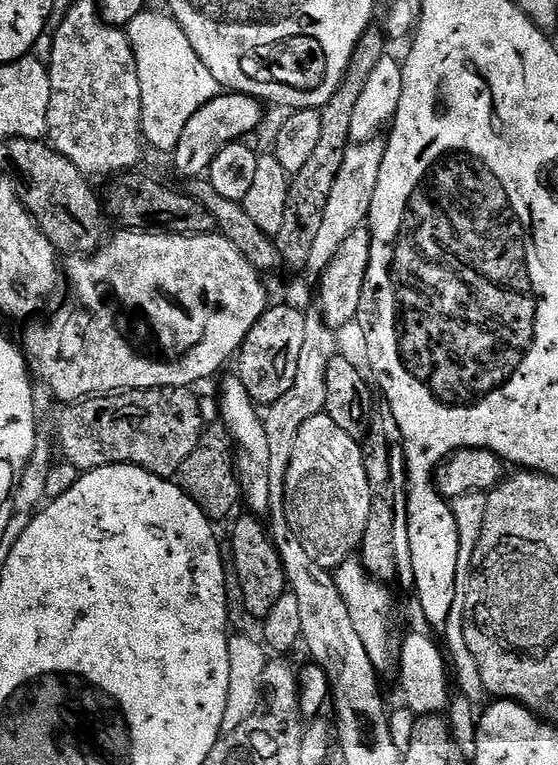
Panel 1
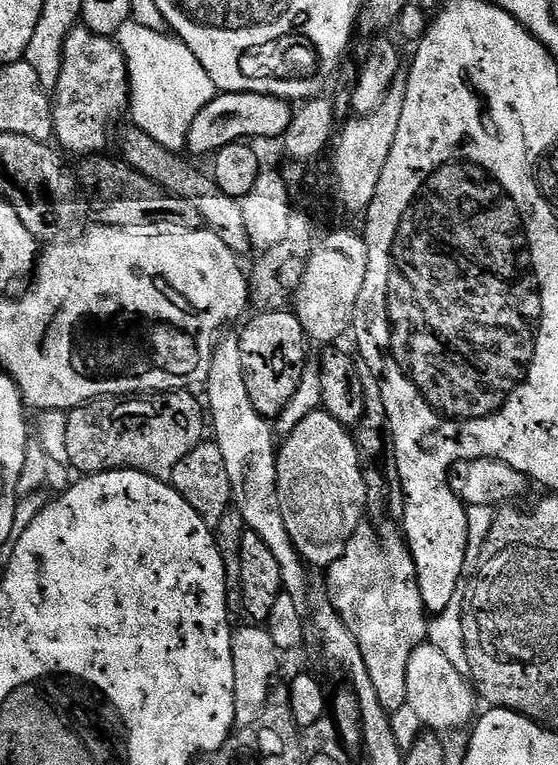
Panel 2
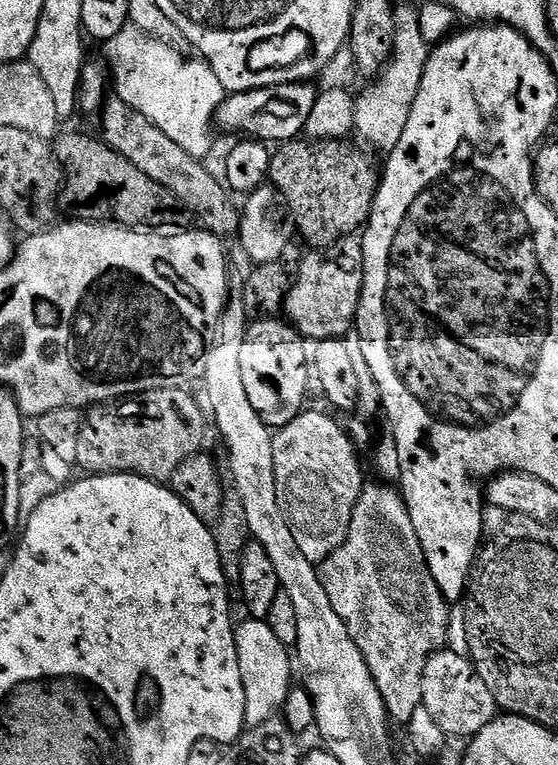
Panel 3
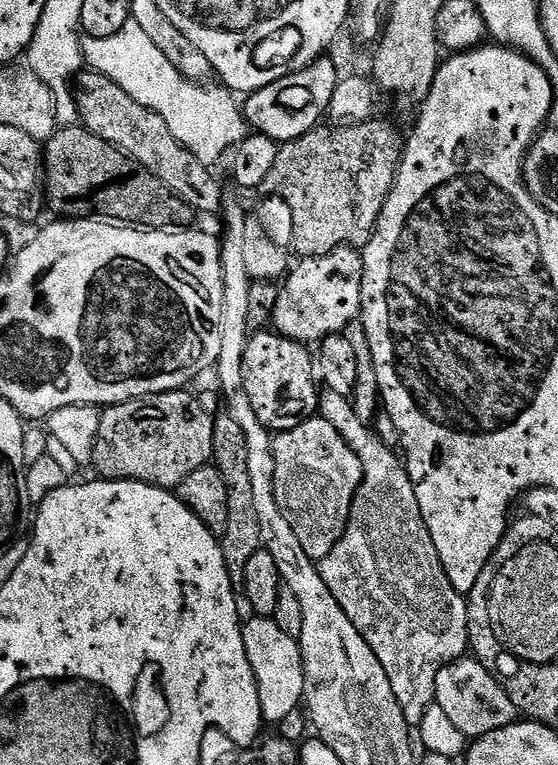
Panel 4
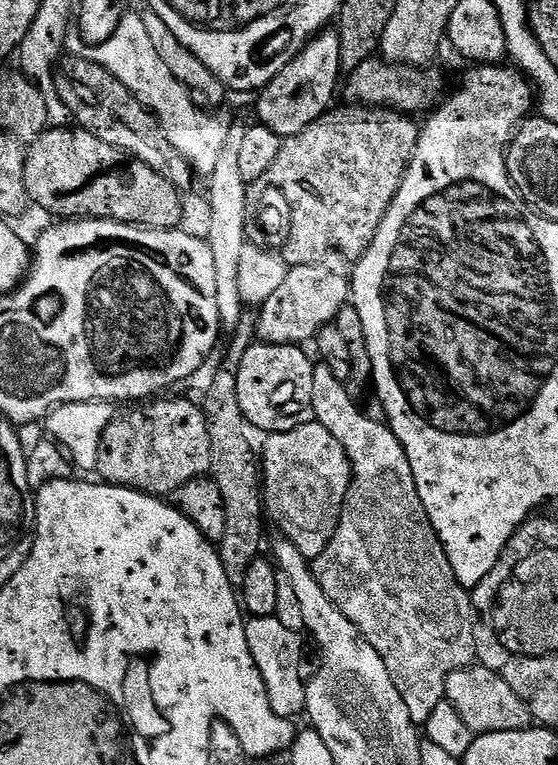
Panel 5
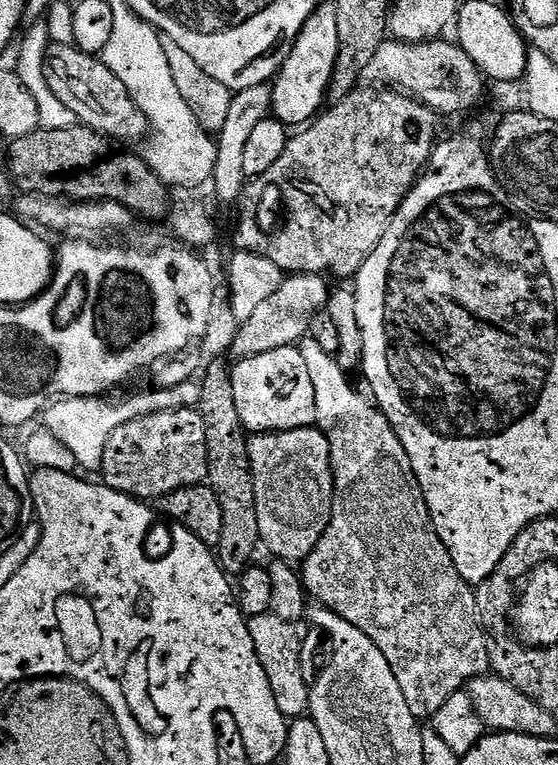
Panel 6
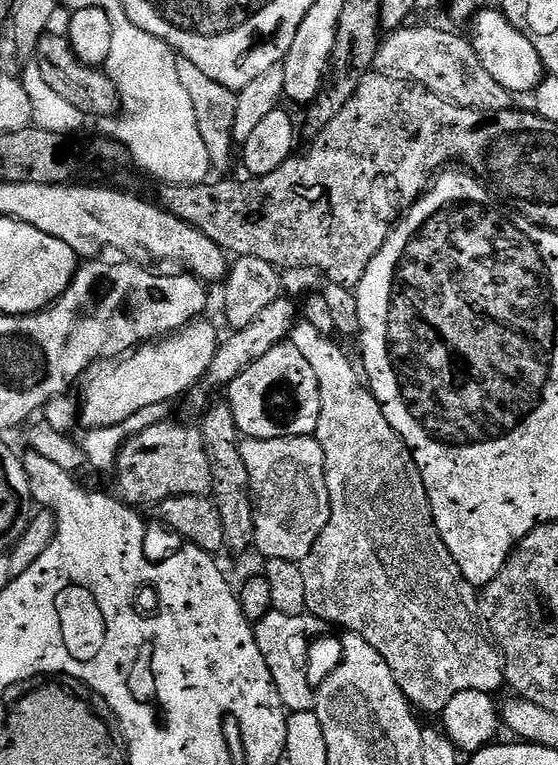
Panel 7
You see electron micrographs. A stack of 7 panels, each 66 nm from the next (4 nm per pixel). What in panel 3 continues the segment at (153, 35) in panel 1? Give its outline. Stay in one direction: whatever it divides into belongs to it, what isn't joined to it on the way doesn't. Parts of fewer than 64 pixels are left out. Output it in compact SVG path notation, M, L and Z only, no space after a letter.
M134 27L123 28L103 45L108 55L107 67L114 81L115 95L138 114L150 118L166 138L171 138L197 158L212 148L212 132L220 103L226 98L226 89L203 59L187 60L183 51L166 46Z

